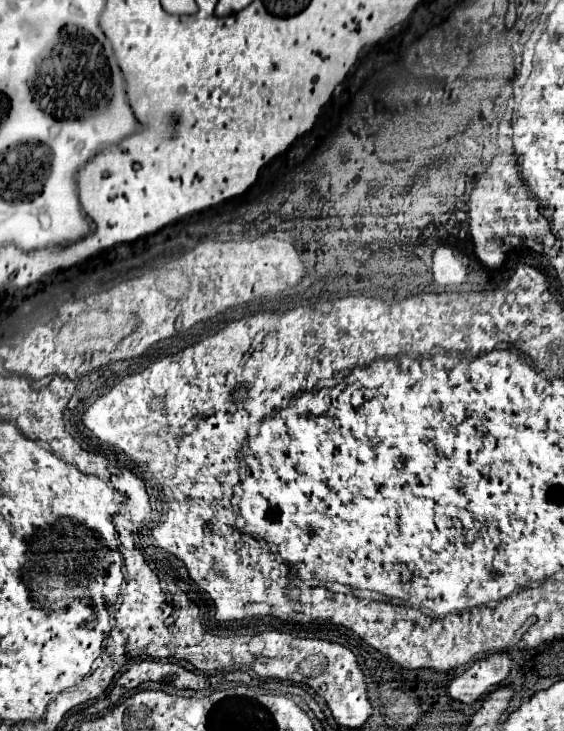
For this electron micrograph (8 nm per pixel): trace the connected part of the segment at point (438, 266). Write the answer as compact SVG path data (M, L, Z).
M438 247L432 265L434 281L442 287L460 287L466 281L466 267L454 257L452 249Z

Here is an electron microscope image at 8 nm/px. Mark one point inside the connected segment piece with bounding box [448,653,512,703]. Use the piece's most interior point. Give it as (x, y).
(474, 683)

